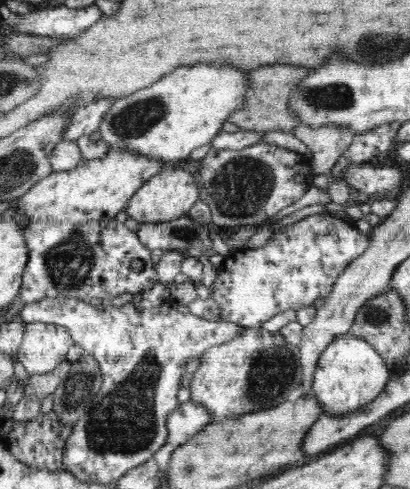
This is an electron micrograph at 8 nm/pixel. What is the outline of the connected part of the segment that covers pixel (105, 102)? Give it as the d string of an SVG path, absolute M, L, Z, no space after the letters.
M100 98L100 100L90 102L88 106L77 109L64 130L63 138L77 142L80 136L98 131L100 122L104 122L104 116L108 114L108 110L115 100L116 98Z

